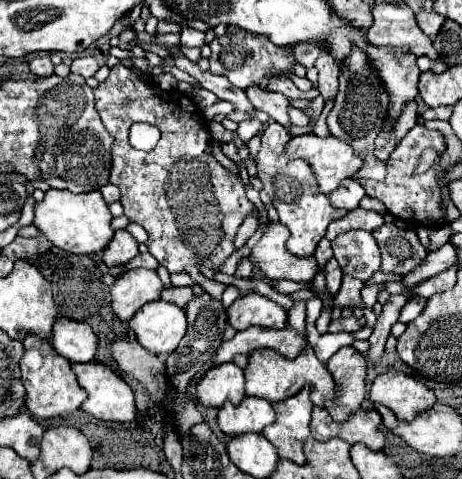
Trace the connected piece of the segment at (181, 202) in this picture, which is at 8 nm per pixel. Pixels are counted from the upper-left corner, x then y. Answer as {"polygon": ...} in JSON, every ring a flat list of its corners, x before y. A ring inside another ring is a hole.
{"polygon":[[115,65,109,77,95,89,95,107,103,119,107,131,115,137,113,145,113,167,109,181,121,189,121,203,129,221,143,225,147,231,147,247,149,253,169,271,169,273,185,273,187,267,209,267,219,271,219,267,231,257,235,251,233,239,237,235,239,225,255,209,255,205,247,199,241,177,225,171,209,151,209,129,205,125,203,115,197,105,183,93,171,91,171,95,159,93,157,85,139,81,125,65],[133,123,149,123,161,131,161,141,153,151,137,151,129,145,127,135]]}

